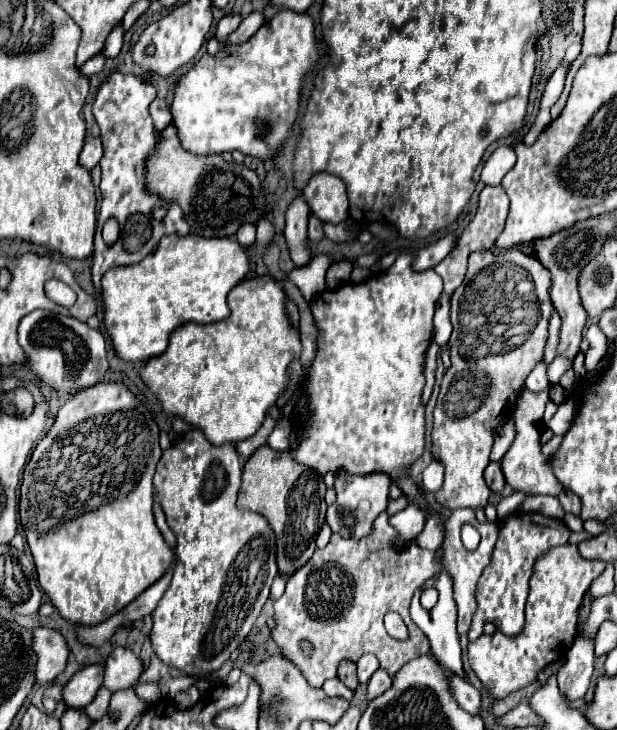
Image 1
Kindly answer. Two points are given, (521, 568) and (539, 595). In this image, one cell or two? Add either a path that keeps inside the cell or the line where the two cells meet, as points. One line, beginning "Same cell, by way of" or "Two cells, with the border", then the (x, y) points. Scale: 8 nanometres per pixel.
Two cells, with the border (521, 630), (524, 628), (525, 623), (525, 604), (529, 593), (529, 580), (532, 576), (534, 563), (540, 555), (543, 555), (548, 549), (555, 547)

